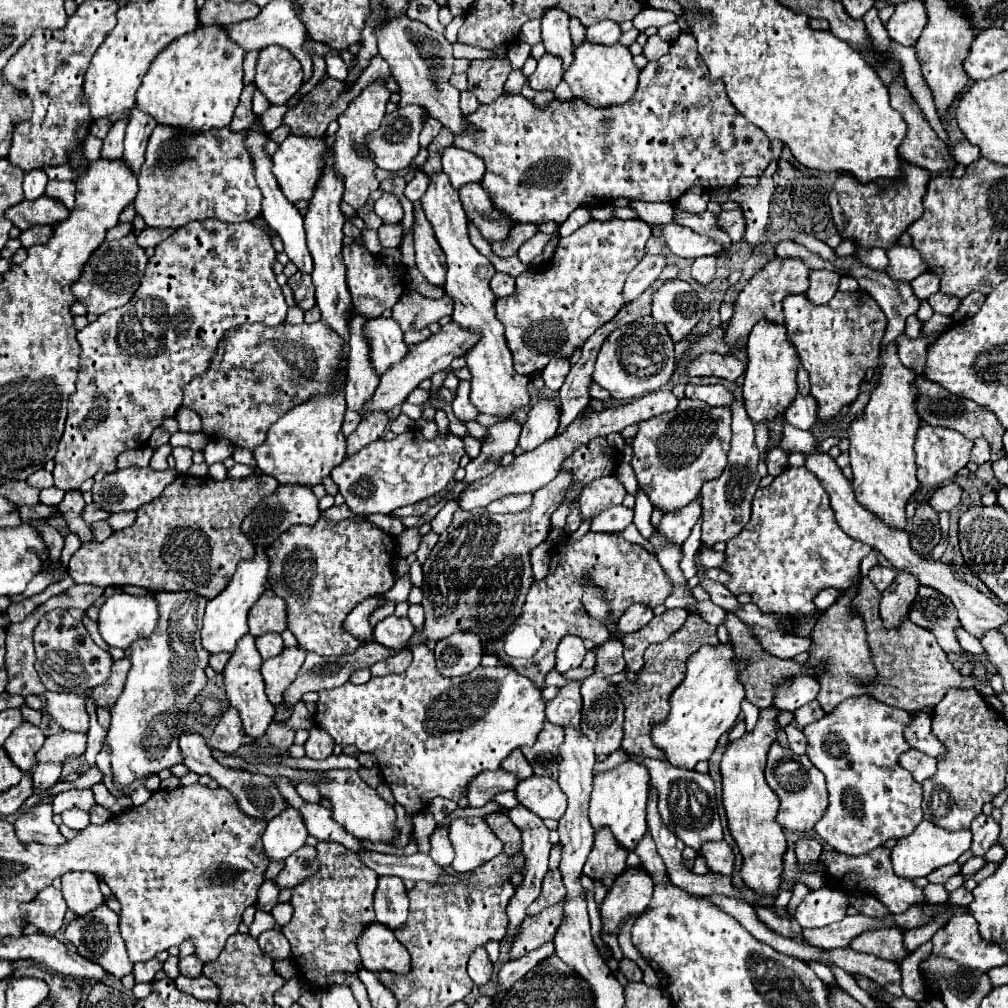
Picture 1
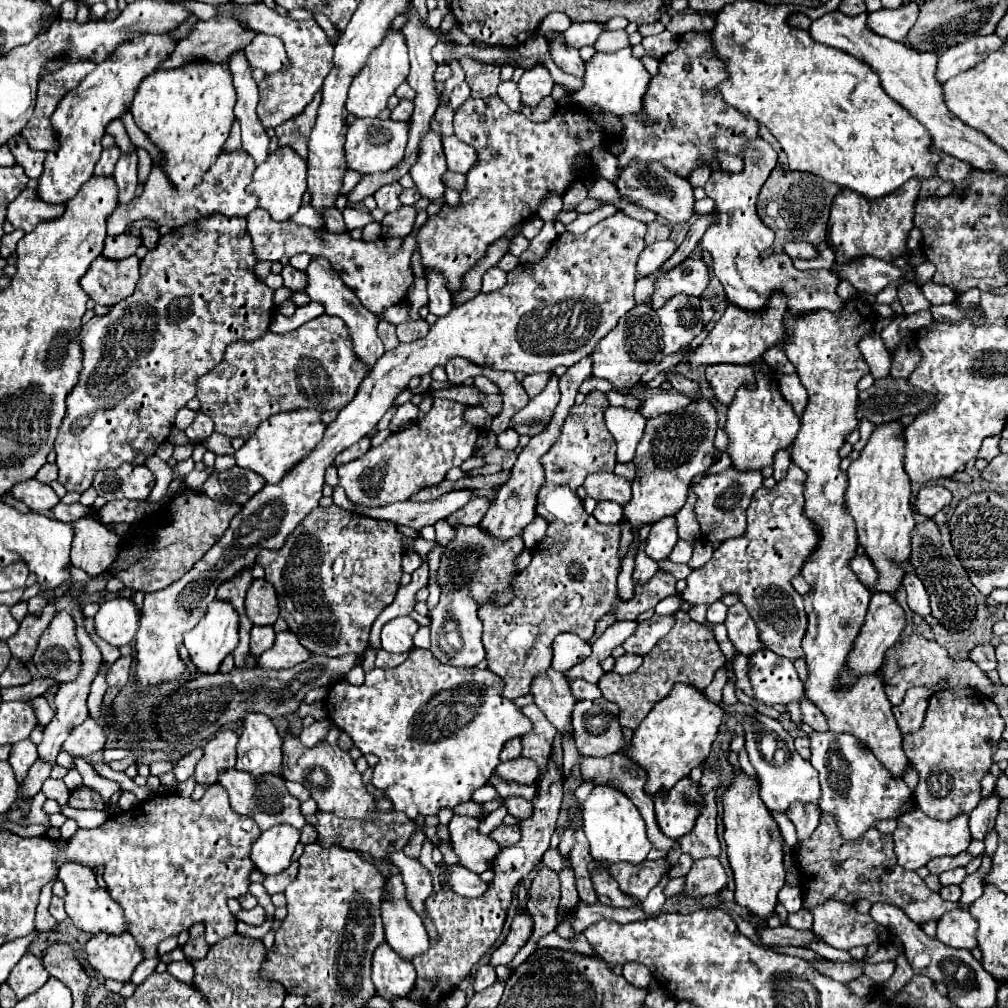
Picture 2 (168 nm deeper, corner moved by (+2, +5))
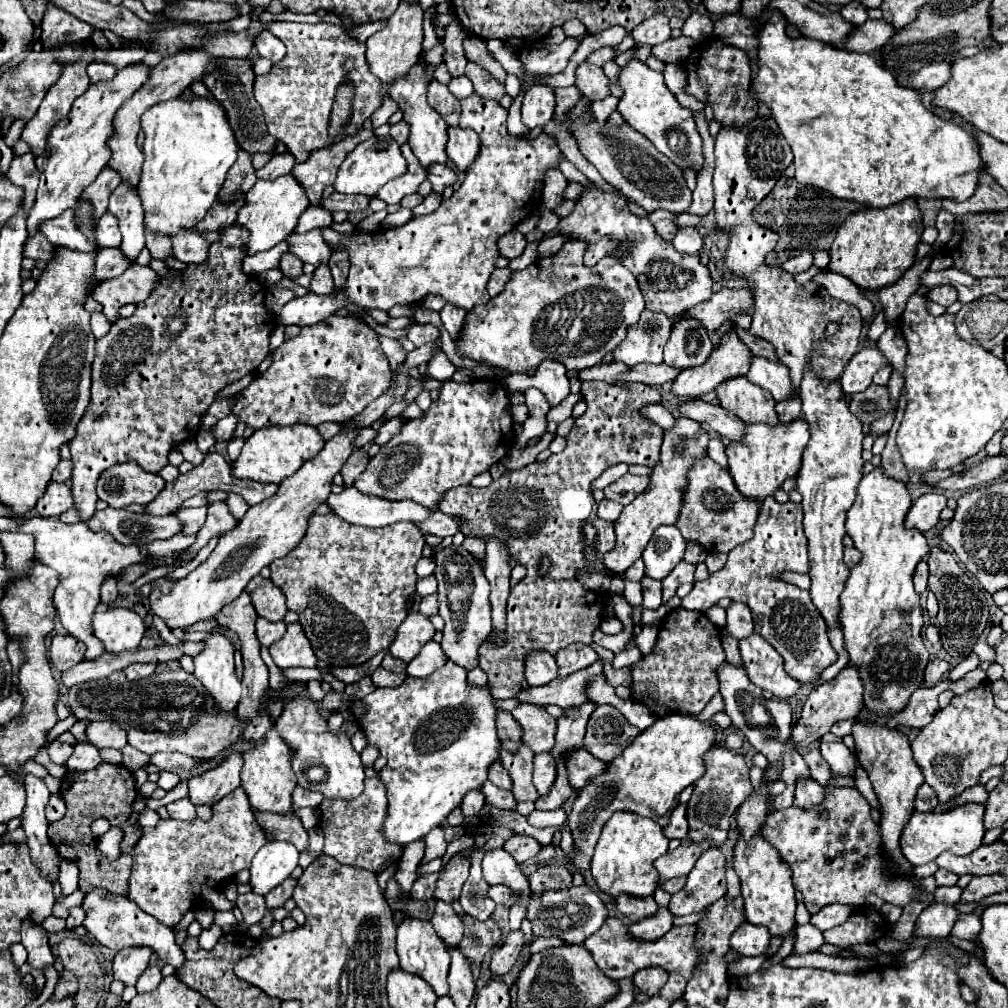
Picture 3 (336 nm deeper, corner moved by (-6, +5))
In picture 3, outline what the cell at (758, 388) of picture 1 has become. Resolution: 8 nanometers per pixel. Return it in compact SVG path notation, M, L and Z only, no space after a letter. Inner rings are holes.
M802 419L794 423L778 423L774 427L764 423L746 425L744 443L730 443L726 449L728 471L734 479L736 489L740 489L740 493L746 499L752 499L758 503L774 495L774 491L780 489L788 477L796 477L796 473L800 471L800 457L808 439L810 439L808 425Z

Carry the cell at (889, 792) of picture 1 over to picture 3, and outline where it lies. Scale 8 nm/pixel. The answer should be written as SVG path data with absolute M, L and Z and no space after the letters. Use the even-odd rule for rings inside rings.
M820 743L822 757L830 763L836 775L854 775L858 759L848 751L844 743Z

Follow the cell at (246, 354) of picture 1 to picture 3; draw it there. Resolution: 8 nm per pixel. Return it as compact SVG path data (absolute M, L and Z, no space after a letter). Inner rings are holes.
M332 315L318 325L304 327L300 335L286 339L282 347L274 353L272 365L266 373L256 373L254 381L238 395L234 405L234 415L238 415L246 425L254 429L272 427L272 425L320 425L326 421L346 421L358 415L368 403L372 403L384 389L388 389L392 379L388 359L380 349L380 341L374 329L370 329L364 321L352 317Z

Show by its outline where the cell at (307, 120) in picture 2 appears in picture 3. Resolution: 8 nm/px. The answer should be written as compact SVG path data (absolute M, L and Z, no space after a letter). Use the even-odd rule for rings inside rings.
M276 153L262 169L256 171L256 177L258 179L276 179L276 177L282 177L286 175L292 167L294 167L294 157L290 153L282 155L282 153Z

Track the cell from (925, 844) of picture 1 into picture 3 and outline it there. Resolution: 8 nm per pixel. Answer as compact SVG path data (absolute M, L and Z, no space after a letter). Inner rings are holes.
M968 803L946 813L914 813L908 825L902 831L900 847L904 857L912 865L924 865L934 861L942 851L952 851L954 855L966 855L976 851L982 845L982 837L986 833L984 823L984 803Z

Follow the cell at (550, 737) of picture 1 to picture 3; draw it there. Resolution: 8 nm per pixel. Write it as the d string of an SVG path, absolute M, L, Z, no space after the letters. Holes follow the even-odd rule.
M522 703L512 709L512 715L516 717L516 723L522 727L524 743L534 753L552 751L554 735L556 735L556 719L548 715L542 707Z

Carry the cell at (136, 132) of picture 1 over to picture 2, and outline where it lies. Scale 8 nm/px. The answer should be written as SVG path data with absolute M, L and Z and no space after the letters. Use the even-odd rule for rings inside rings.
M134 147L130 153L122 153L122 157L114 169L114 179L120 189L118 203L128 203L134 199L134 191L138 185L136 167L138 167L138 155L136 155L136 147Z

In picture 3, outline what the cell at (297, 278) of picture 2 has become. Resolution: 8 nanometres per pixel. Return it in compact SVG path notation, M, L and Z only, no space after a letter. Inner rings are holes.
M284 253L284 257L280 257L280 271L286 275L286 277L298 277L302 275L302 261L292 255L292 253Z

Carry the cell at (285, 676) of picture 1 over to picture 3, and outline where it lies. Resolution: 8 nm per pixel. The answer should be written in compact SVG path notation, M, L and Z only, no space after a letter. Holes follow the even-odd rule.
M298 621L288 625L286 635L280 641L270 645L270 655L280 669L316 667L316 661L318 661Z

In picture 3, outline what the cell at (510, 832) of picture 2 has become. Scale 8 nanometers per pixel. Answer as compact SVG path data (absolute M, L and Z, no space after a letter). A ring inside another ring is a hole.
M514 835L506 841L504 849L518 861L518 863L524 863L528 859L532 859L542 847L540 843L534 839L534 837L524 837L524 835Z

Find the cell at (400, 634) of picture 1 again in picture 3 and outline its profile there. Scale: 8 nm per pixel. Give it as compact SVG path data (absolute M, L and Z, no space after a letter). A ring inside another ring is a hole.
M410 613L404 623L398 627L396 639L390 647L390 655L410 663L422 649L424 643L428 643L434 637L436 629L430 623L430 619L422 613Z

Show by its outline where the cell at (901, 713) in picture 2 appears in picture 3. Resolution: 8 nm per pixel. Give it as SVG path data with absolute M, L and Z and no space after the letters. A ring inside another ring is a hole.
M932 659L926 667L926 685L936 685L946 671L950 671L950 665L944 659Z

